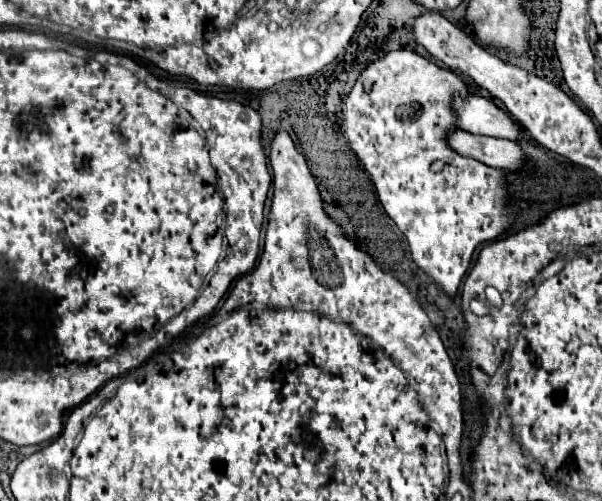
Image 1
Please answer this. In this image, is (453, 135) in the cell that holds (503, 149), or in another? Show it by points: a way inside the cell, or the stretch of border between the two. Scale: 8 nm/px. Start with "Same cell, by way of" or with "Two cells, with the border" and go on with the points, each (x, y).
Same cell, by way of (493, 148)

